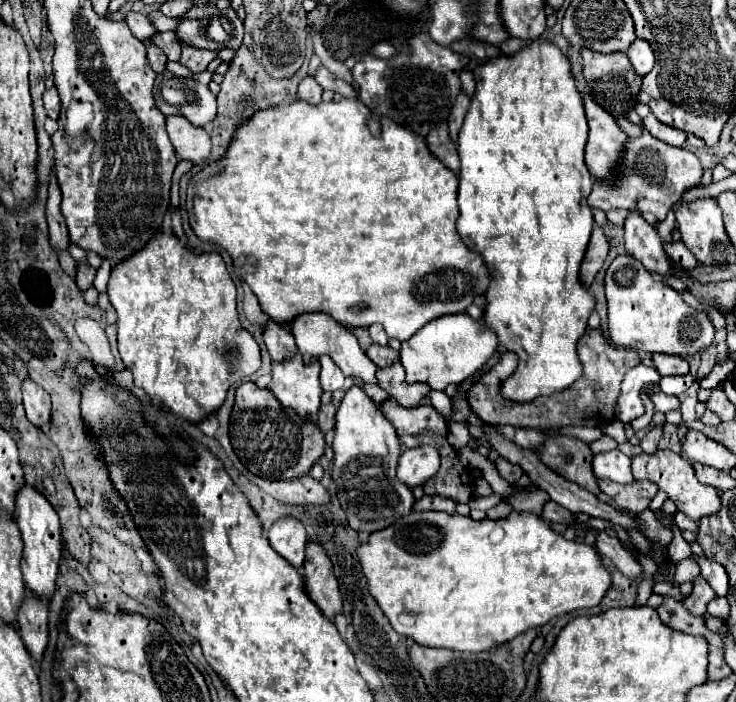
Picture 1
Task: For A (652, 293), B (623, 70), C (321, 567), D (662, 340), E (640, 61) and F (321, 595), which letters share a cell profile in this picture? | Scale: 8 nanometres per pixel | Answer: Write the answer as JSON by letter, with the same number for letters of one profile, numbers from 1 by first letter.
{"A":1,"B":2,"C":3,"D":1,"E":4,"F":3}

